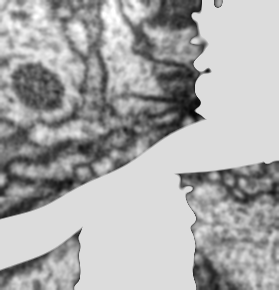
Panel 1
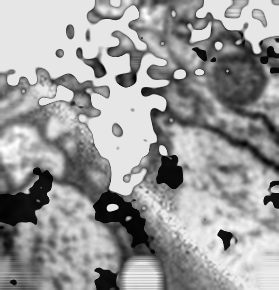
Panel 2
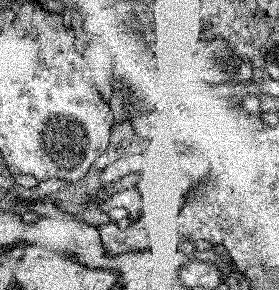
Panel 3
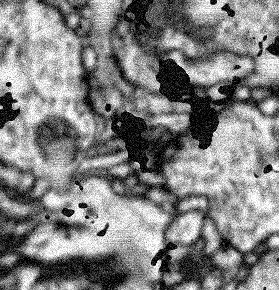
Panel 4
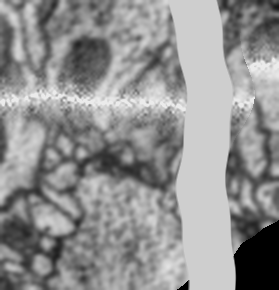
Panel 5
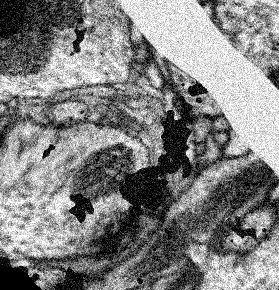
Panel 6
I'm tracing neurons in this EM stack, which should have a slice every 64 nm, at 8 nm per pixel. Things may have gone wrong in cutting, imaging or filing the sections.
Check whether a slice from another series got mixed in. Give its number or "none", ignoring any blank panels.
2

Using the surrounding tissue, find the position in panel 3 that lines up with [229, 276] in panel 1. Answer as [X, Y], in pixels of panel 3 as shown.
[250, 278]

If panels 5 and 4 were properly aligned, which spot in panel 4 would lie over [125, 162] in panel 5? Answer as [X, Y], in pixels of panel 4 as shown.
[182, 127]

